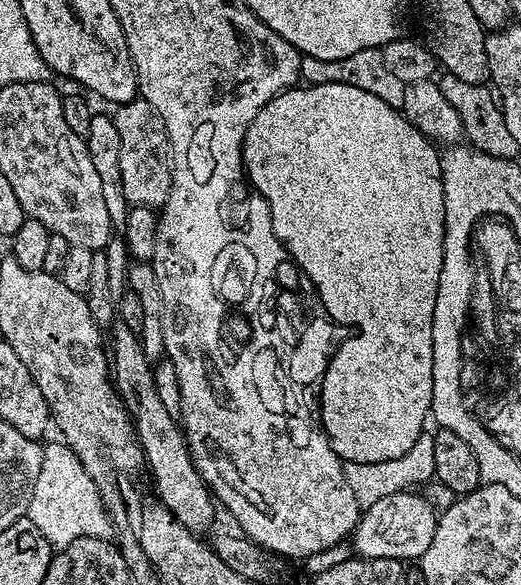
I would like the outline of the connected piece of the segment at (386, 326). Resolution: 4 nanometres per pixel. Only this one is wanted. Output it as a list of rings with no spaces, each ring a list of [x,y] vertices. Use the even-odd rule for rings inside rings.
[[[328,83],[328,84],[309,84],[300,85],[295,88],[288,88],[273,97],[266,103],[255,115],[253,123],[254,130],[254,173],[246,176],[249,184],[254,188],[259,195],[268,203],[270,209],[270,217],[274,225],[274,233],[282,241],[282,245],[287,249],[289,255],[300,266],[300,270],[308,274],[308,279],[312,282],[313,287],[319,294],[326,295],[330,293],[333,295],[332,303],[330,302],[330,315],[337,324],[345,323],[348,327],[357,327],[358,335],[348,338],[344,344],[340,344],[335,348],[329,358],[329,366],[334,368],[329,370],[326,375],[326,381],[321,383],[318,392],[320,400],[320,418],[324,425],[324,432],[327,433],[328,438],[332,441],[332,448],[334,453],[344,463],[377,463],[378,461],[394,461],[394,457],[402,457],[402,453],[414,446],[414,441],[418,441],[420,435],[425,434],[426,427],[420,423],[428,423],[430,419],[430,412],[432,409],[432,394],[434,393],[434,337],[432,336],[432,322],[434,321],[434,302],[438,293],[438,273],[442,273],[442,253],[444,252],[444,229],[445,229],[445,195],[442,189],[442,169],[440,168],[441,152],[438,150],[437,144],[425,138],[423,133],[413,126],[412,122],[402,115],[399,110],[394,109],[388,103],[382,101],[379,97],[367,93],[357,87],[351,85],[343,85],[342,83]],[[344,359],[344,368],[341,371],[335,371],[335,367],[339,365]],[[360,359],[368,359],[368,367],[360,367]]]

